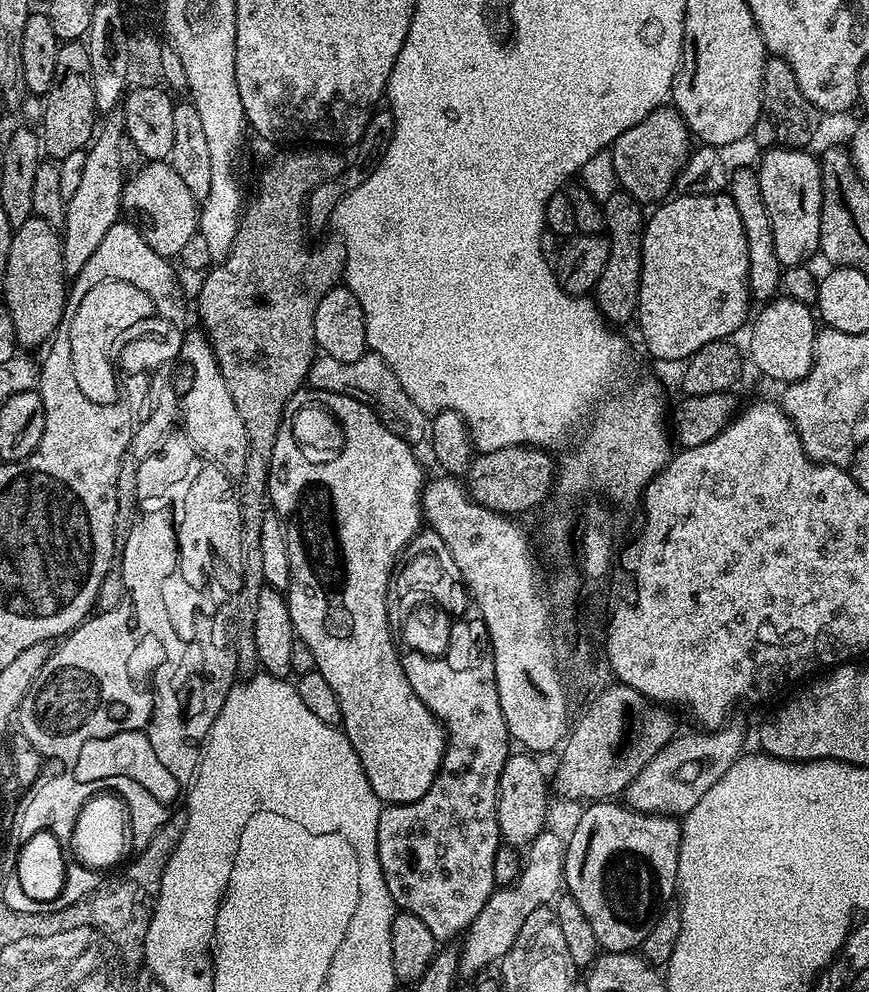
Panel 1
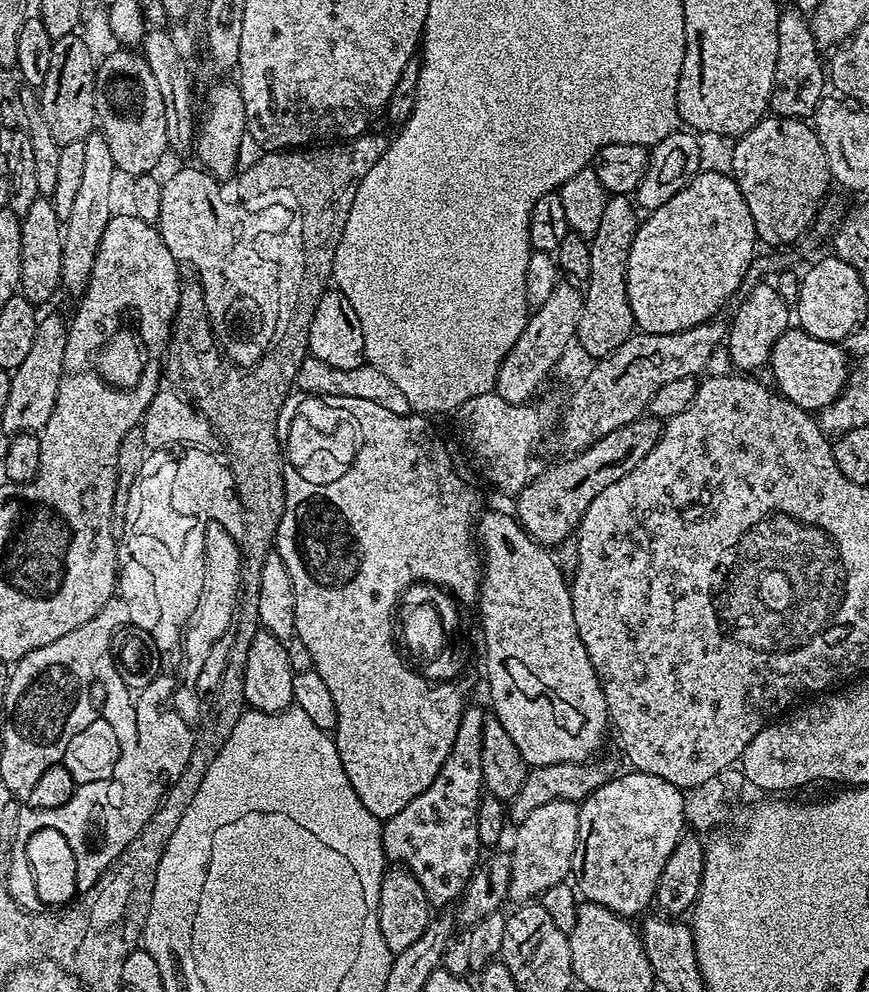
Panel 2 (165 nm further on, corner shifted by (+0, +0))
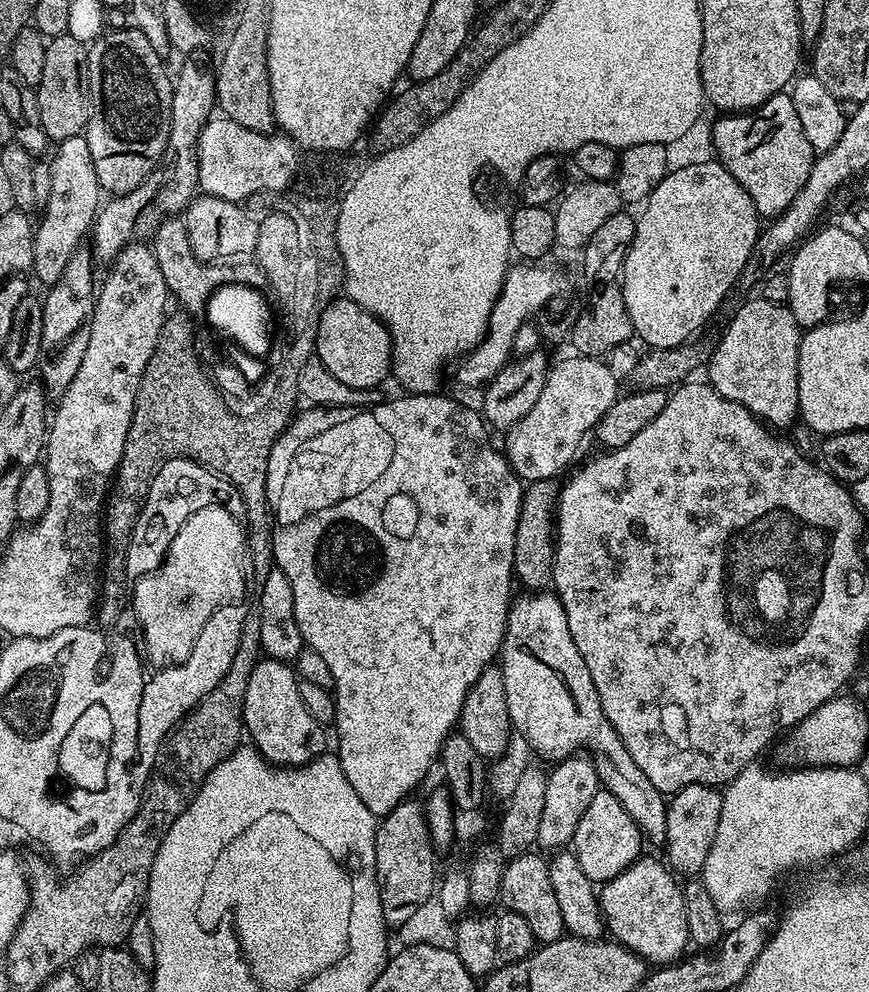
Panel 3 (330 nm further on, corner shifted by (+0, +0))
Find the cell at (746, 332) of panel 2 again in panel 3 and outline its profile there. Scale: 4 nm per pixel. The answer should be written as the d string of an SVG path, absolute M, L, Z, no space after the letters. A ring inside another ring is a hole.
M759 298L748 300L732 316L720 345L712 352L712 361L708 364L707 383L712 385L722 398L730 398L730 402L738 402L746 406L764 421L765 424L776 430L788 428L797 423L800 407L798 406L798 350L802 329L794 318L794 314L787 304L775 304Z

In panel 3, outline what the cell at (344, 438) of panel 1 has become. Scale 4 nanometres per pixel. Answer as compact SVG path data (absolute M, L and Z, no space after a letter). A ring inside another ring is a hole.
M400 394L397 400L385 399L383 402L375 405L371 411L364 410L359 413L361 422L372 422L372 425L384 432L384 452L382 453L382 466L386 466L384 477L381 480L376 480L376 484L372 484L372 488L368 488L368 492L363 492L360 496L354 497L353 500L344 500L344 504L335 504L333 508L328 508L328 512L318 510L314 514L314 518L305 518L294 522L289 516L283 517L282 526L273 527L272 529L272 554L274 557L275 567L282 574L286 574L286 578L290 578L290 590L294 590L294 618L298 622L298 630L302 634L305 645L313 648L318 652L323 661L327 663L330 674L334 674L334 686L331 691L334 693L336 701L336 717L334 721L334 729L340 735L340 749L338 755L340 757L340 765L346 774L346 778L350 782L350 786L354 786L354 794L358 794L358 798L362 798L362 802L366 802L366 810L370 810L372 815L377 818L383 818L390 810L394 810L394 806L398 806L403 800L407 799L420 784L420 779L427 774L431 768L437 763L440 749L444 747L444 739L447 736L453 735L454 729L457 727L460 711L462 710L462 702L466 698L466 694L470 690L470 686L474 686L474 682L478 680L478 674L482 674L482 670L486 670L499 657L500 647L504 644L504 631L508 625L508 609L514 599L514 591L512 592L512 584L514 585L514 534L518 530L518 522L520 521L520 511L522 510L522 498L524 497L525 485L517 476L515 469L508 463L508 457L505 453L495 448L488 441L488 432L490 433L489 425L486 423L483 415L479 411L476 412L472 408L463 408L456 400L451 400L448 396L440 396L441 394Z

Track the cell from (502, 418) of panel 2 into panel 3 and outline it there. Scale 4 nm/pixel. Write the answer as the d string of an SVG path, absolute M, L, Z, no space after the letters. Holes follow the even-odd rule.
M571 355L551 365L534 409L505 435L505 456L525 483L555 479L577 454L582 438L595 429L602 414L619 397L618 380L603 359Z

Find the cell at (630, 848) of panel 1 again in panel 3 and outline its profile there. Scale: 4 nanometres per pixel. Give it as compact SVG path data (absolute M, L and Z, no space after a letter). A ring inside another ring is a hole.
M600 791L594 794L590 806L586 806L586 814L578 818L578 830L572 835L571 851L578 858L578 866L582 866L582 874L594 882L607 882L613 880L618 874L626 871L635 860L639 860L646 841L640 828L626 814L622 802L614 798L614 794Z

